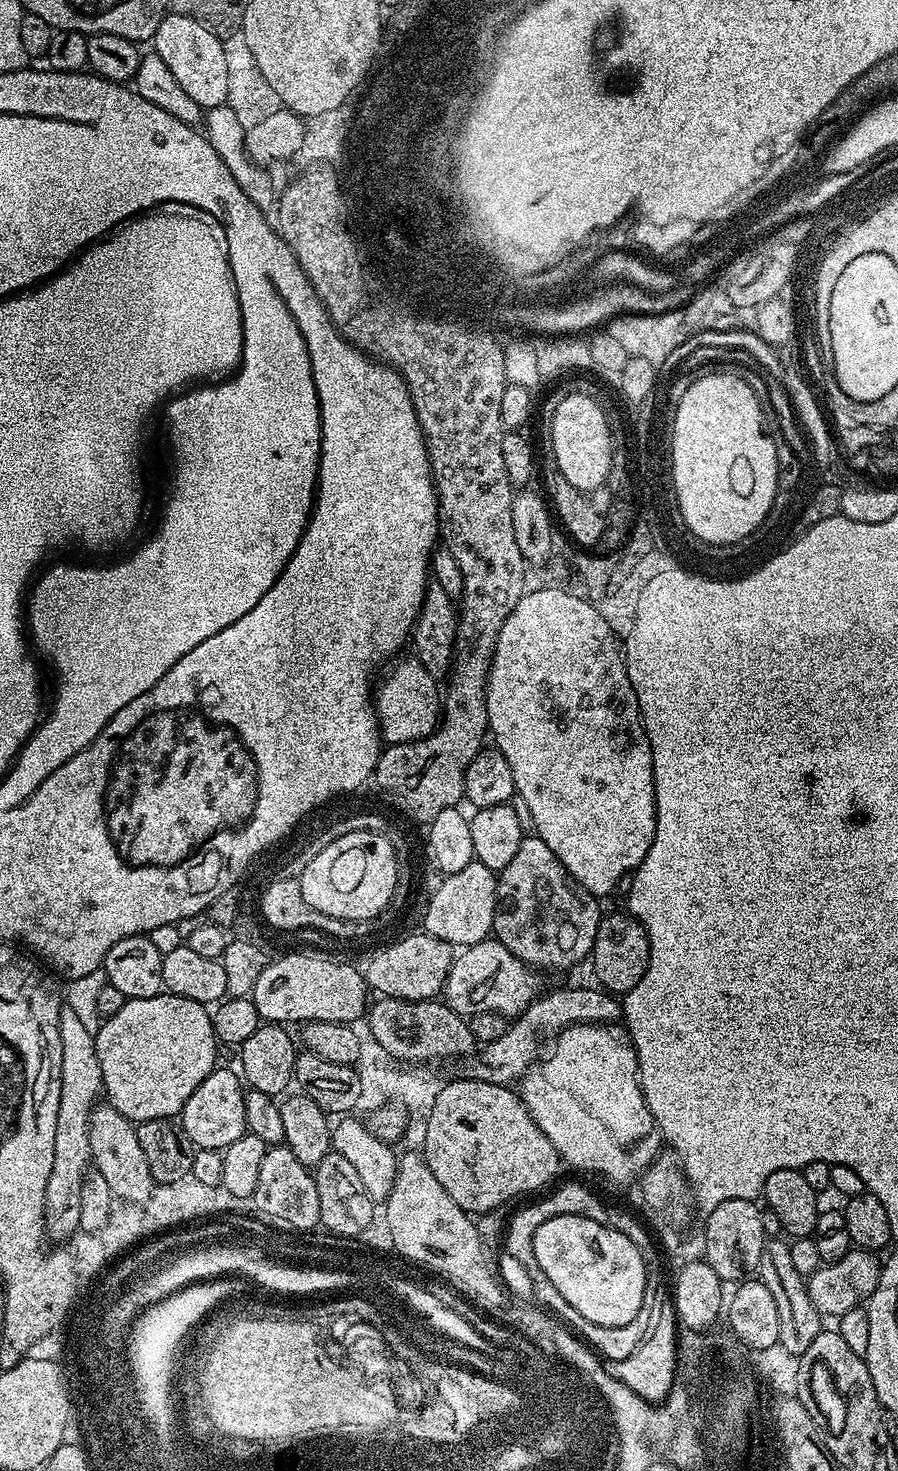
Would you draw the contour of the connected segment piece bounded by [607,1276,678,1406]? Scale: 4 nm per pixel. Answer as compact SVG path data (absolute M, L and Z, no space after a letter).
M664 1276L651 1277L654 1286L651 1306L650 1326L646 1326L646 1338L630 1354L630 1358L622 1358L607 1365L607 1370L618 1382L628 1386L636 1395L640 1395L651 1405L659 1405L669 1399L668 1391L673 1391L676 1364L677 1323L676 1302L673 1293L664 1283Z

